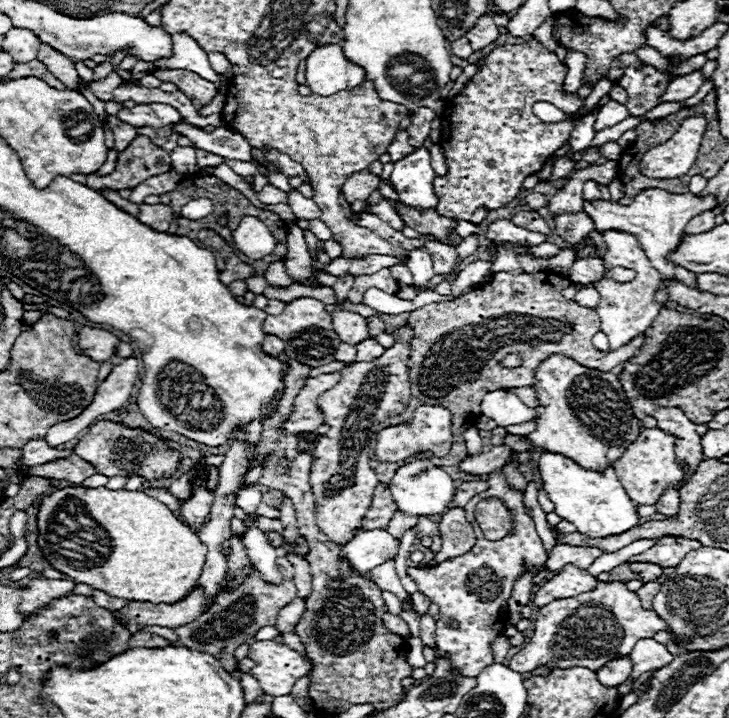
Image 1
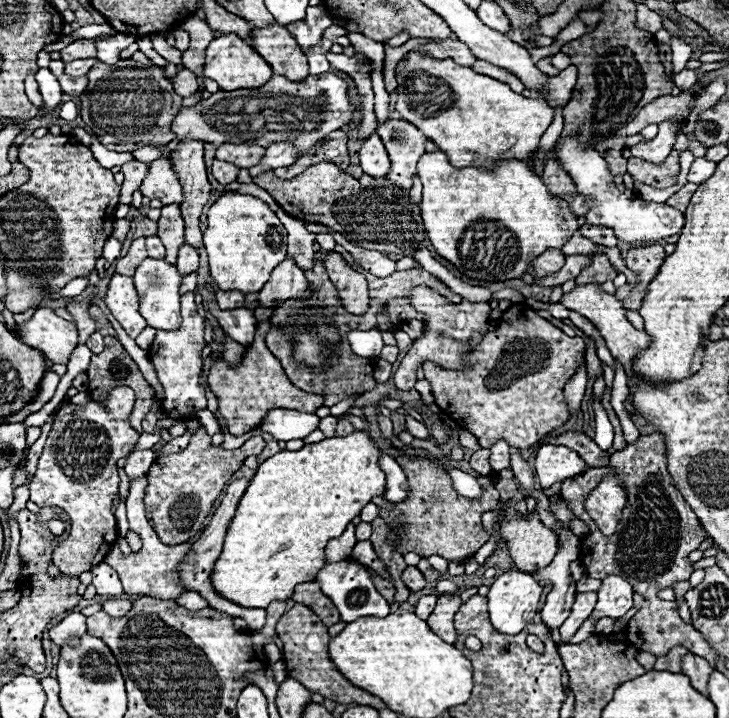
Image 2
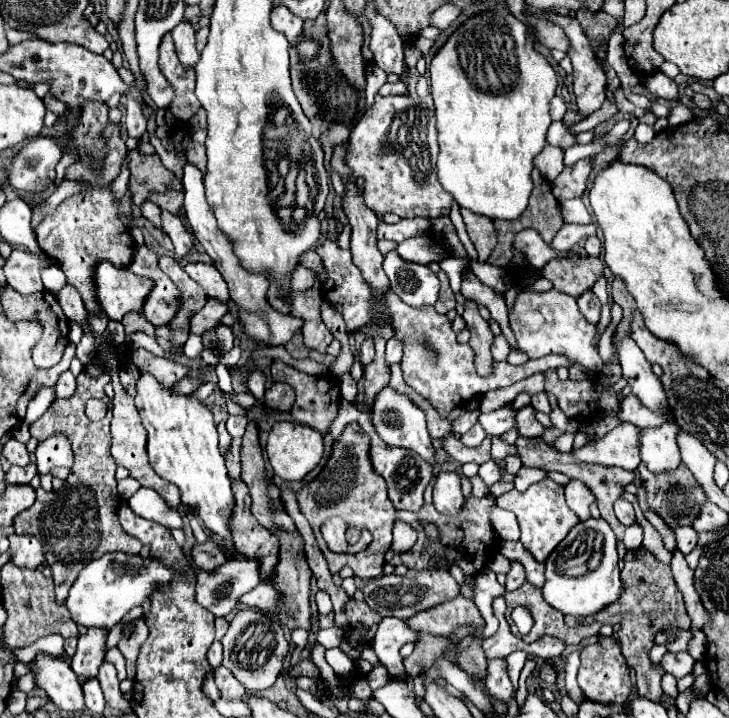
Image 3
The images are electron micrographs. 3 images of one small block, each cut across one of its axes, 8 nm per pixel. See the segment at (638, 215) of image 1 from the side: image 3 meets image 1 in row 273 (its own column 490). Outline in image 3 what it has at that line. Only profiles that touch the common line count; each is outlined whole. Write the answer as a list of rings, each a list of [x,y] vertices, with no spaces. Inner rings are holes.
[[[506,658],[488,660],[486,686],[488,686],[488,692],[492,696],[496,696],[498,700],[502,700],[502,702],[506,702],[512,696],[514,686],[512,686],[512,682],[508,678],[508,662],[506,662]]]

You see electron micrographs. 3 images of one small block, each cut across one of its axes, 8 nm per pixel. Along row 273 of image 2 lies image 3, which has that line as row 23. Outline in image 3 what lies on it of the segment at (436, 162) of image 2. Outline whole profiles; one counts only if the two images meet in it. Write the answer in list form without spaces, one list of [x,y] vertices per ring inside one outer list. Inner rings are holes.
[[[502,2],[496,10],[480,12],[462,24],[430,62],[430,82],[440,144],[438,182],[462,208],[488,218],[514,220],[526,210],[528,196],[532,192],[532,160],[546,146],[546,130],[552,122],[548,110],[550,100],[556,94],[558,76],[548,64],[546,56],[534,48],[532,34],[528,32],[526,36],[526,32],[526,24],[508,10],[506,2]],[[470,22],[472,28],[466,30]]]

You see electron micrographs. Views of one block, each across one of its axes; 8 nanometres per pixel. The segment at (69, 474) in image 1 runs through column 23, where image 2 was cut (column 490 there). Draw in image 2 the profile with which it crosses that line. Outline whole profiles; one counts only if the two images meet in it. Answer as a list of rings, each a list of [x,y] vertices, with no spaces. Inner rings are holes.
[[[480,448],[480,450],[476,450],[474,454],[472,454],[472,458],[470,458],[470,466],[478,472],[478,474],[482,474],[482,476],[488,476],[490,472],[492,472],[492,468],[490,468],[490,462],[488,462],[488,450],[484,450],[484,448]]]

